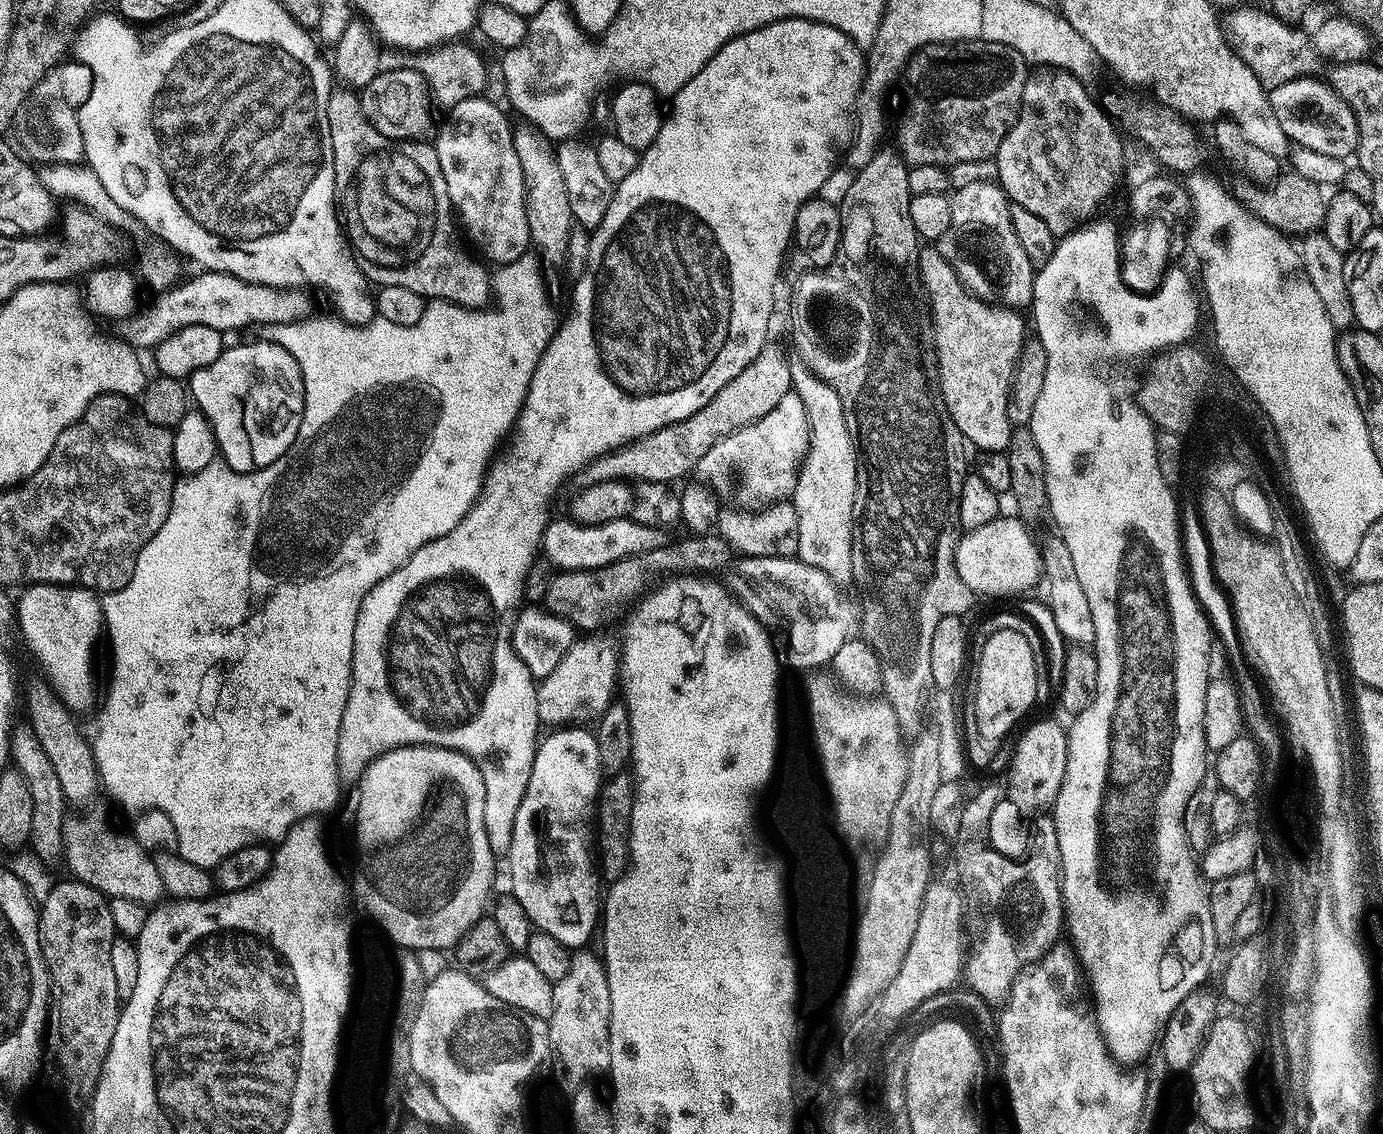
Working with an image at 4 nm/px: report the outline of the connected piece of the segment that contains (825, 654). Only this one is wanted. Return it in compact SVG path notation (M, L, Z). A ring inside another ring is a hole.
M740 556L734 560L723 569L722 584L771 633L787 667L814 670L841 655L843 644L857 631L862 608L830 574L790 556Z

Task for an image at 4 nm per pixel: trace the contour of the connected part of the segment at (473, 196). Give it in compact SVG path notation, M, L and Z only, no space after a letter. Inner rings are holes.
M483 95L471 96L462 102L458 102L447 113L448 116L444 120L444 125L435 133L434 147L438 154L438 166L442 166L442 178L446 178L446 190L450 194L450 202L454 209L455 215L458 217L459 223L462 225L463 231L466 233L467 239L473 245L477 244L490 259L493 260L493 265L499 266L502 264L509 264L518 258L526 255L530 248L530 230L526 222L526 202L524 201L524 175L522 174L522 162L518 162L518 150L514 150L514 138L512 137L514 131L514 124L508 121L508 116L495 104L492 100L484 100Z

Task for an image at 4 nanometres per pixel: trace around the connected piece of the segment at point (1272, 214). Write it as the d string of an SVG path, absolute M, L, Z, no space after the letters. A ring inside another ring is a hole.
M1295 172L1281 173L1267 185L1255 184L1248 180L1242 182L1244 183L1241 184L1239 190L1236 190L1237 199L1242 206L1259 220L1284 235L1308 236L1323 227L1328 209L1329 193L1320 184L1303 178L1302 175Z

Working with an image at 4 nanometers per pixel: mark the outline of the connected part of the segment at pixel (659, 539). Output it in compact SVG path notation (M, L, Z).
M566 516L555 517L544 528L540 550L547 558L545 561L559 571L594 569L663 546L666 542L664 536L661 529L648 527L628 516L598 524L580 524Z

